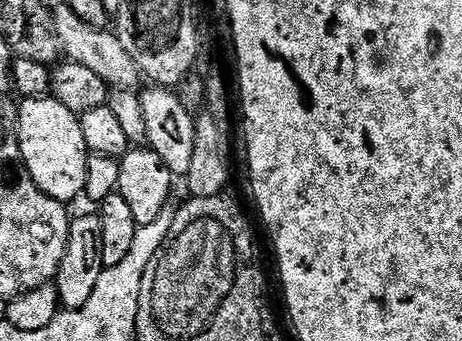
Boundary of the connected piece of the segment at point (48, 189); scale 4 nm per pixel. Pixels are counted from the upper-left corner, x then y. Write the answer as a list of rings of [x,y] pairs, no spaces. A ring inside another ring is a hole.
[[[34,97],[23,102],[18,109],[19,125],[17,127],[17,139],[19,141],[18,157],[24,160],[24,165],[28,168],[28,173],[32,176],[31,184],[46,196],[52,197],[59,203],[67,203],[77,196],[83,194],[84,183],[86,181],[86,171],[88,170],[88,159],[90,150],[84,141],[80,118],[77,114],[71,113],[66,107],[62,107],[54,97]]]

